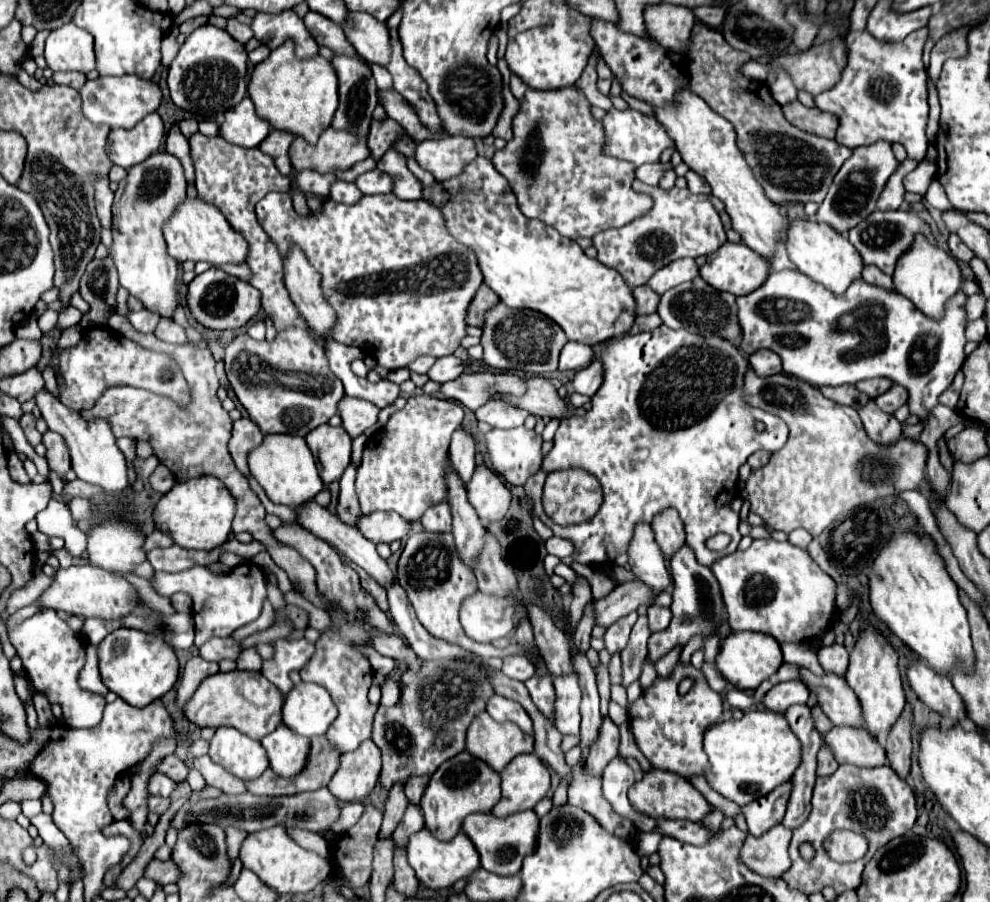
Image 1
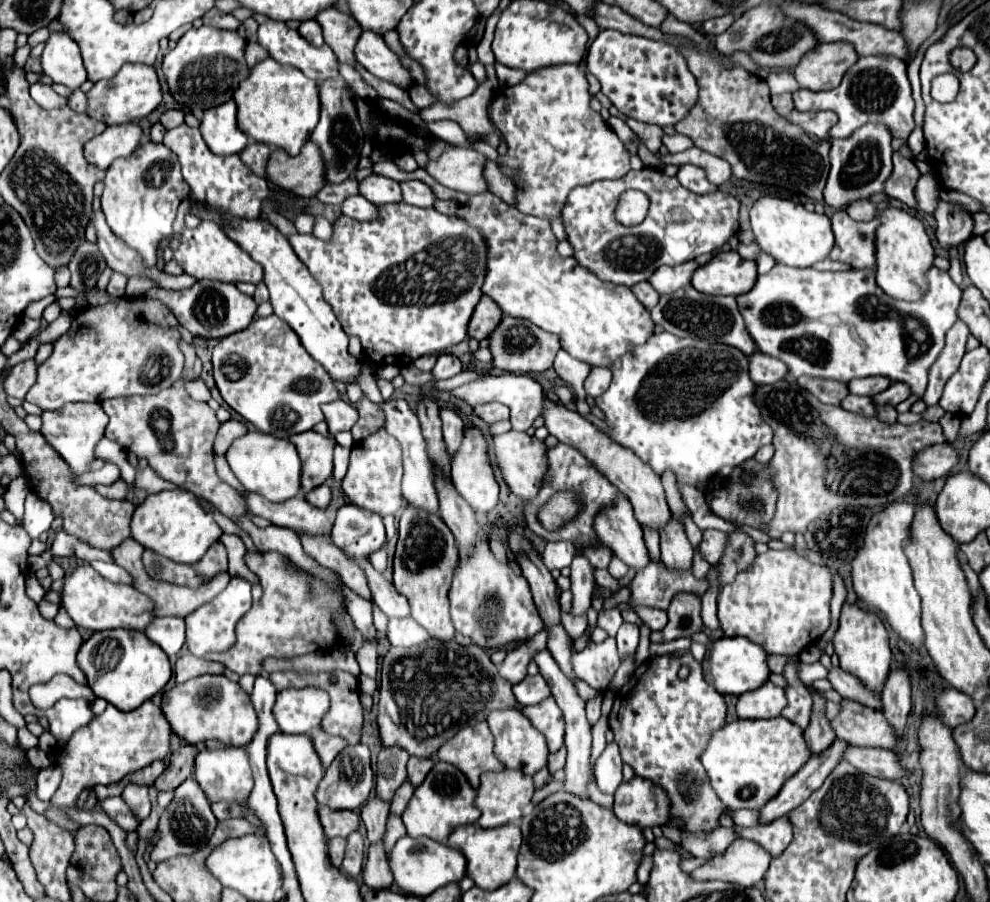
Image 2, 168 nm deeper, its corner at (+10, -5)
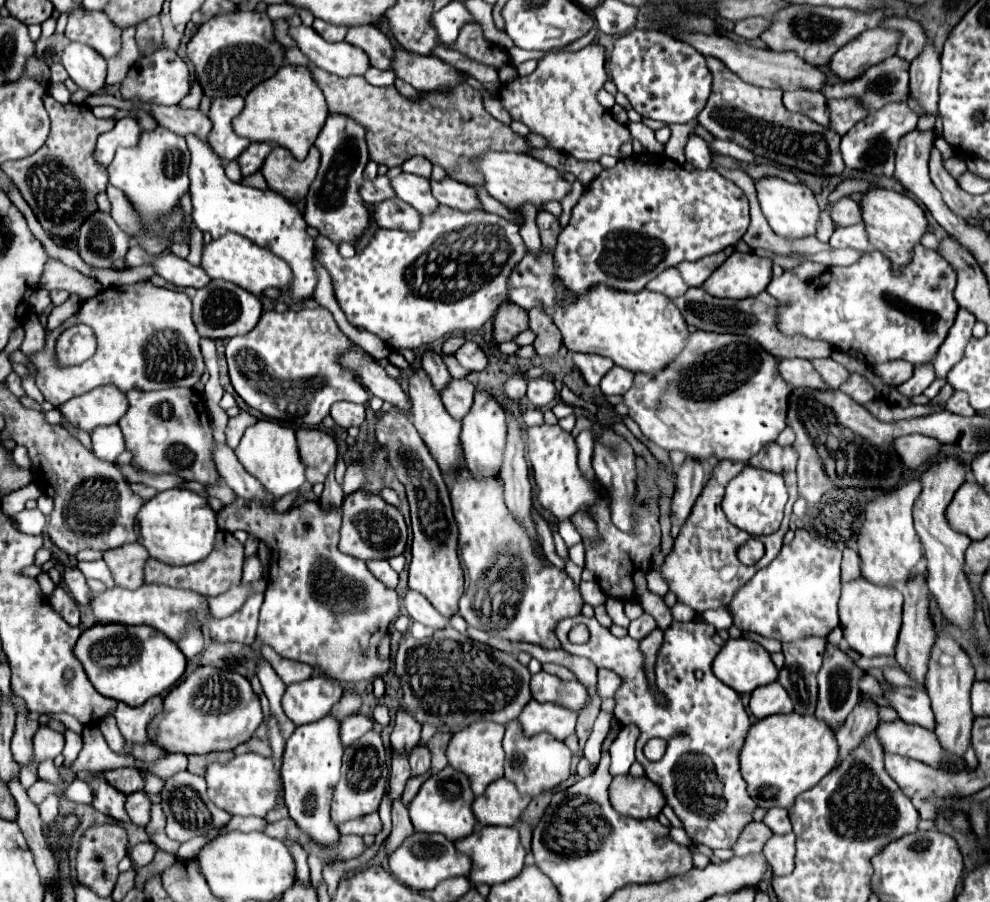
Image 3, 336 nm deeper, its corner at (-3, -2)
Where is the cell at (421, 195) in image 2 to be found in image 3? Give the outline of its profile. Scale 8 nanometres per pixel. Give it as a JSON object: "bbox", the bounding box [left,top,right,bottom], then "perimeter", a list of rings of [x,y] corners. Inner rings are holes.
{"bbox":[430,176,482,212],"perimeter":[[[450,176],[442,180],[430,180],[430,184],[432,184],[434,198],[444,206],[450,206],[462,212],[470,212],[472,208],[482,208],[472,186],[466,186]]]}

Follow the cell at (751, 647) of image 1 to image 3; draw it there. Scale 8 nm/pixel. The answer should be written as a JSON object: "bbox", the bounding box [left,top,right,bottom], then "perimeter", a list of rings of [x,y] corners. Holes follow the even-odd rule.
{"bbox":[712,638,778,694],"perimeter":[[[730,638],[718,652],[712,668],[714,668],[716,678],[722,680],[724,684],[728,684],[730,688],[734,688],[738,694],[750,694],[758,686],[772,684],[778,678],[778,670],[770,658],[770,654],[758,642],[746,640],[746,638]]]}

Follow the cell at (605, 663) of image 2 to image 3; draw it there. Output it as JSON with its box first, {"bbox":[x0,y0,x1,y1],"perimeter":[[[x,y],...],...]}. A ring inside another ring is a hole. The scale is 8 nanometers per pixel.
{"bbox":[556,614,756,850],"perimeter":[[[582,614],[564,618],[556,626],[562,650],[574,656],[586,656],[598,668],[608,668],[624,678],[624,684],[614,698],[614,718],[622,726],[638,726],[640,736],[636,742],[636,760],[644,766],[646,776],[662,788],[688,836],[712,850],[732,848],[742,828],[752,822],[752,810],[756,808],[738,768],[738,750],[750,728],[750,720],[738,692],[720,682],[712,672],[712,662],[720,650],[712,640],[714,632],[714,626],[706,622],[674,622],[674,626],[666,630],[666,642],[658,652],[654,668],[656,684],[652,688],[642,670],[638,642],[630,636],[616,638],[596,618],[586,618]],[[578,622],[586,624],[590,630],[590,640],[586,644],[574,644],[568,638],[570,628]],[[698,668],[704,670],[702,680],[696,680],[694,676],[694,670]],[[654,690],[666,698],[664,706],[656,702]],[[650,738],[664,738],[668,742],[666,754],[660,762],[650,762],[642,752]]]}

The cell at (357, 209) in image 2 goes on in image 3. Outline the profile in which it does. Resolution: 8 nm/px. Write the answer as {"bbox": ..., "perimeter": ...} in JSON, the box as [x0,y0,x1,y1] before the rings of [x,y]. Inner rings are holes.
{"bbox":[372,198,420,232],"perimeter":[[[396,198],[376,204],[372,218],[380,228],[396,228],[406,232],[414,232],[416,228],[420,228],[420,212]]]}

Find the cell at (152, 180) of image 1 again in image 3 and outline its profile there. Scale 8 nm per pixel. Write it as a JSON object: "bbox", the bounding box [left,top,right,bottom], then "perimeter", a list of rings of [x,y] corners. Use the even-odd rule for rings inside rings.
{"bbox":[108,126,190,236],"perimeter":[[[158,126],[152,132],[142,132],[140,144],[136,148],[122,148],[116,152],[112,164],[108,166],[110,184],[120,188],[128,202],[140,214],[142,230],[152,236],[160,236],[164,230],[164,222],[170,214],[180,208],[180,198],[188,192],[190,178],[190,152],[186,140],[168,132],[164,126]]]}

